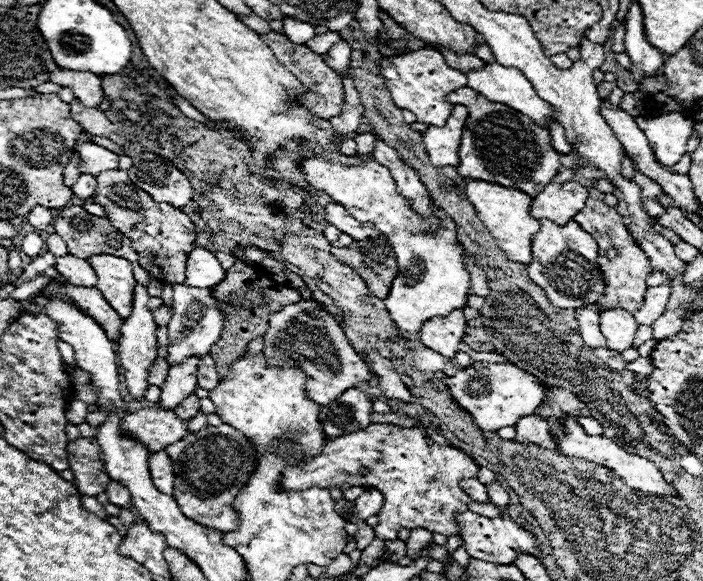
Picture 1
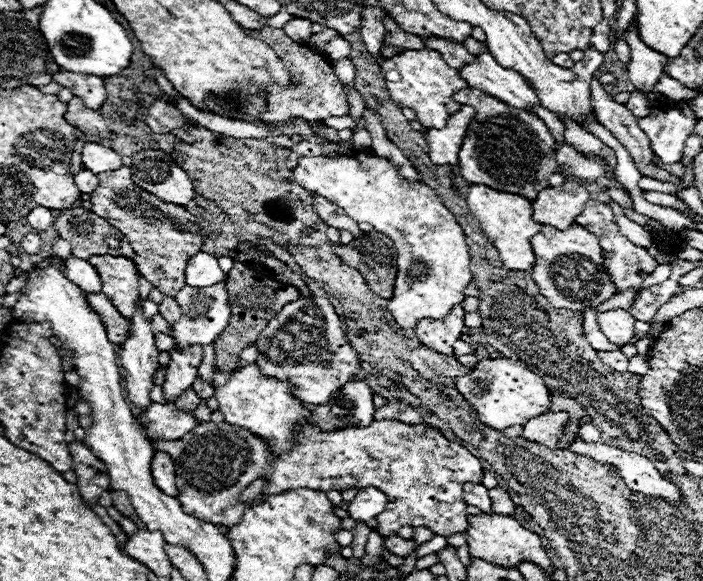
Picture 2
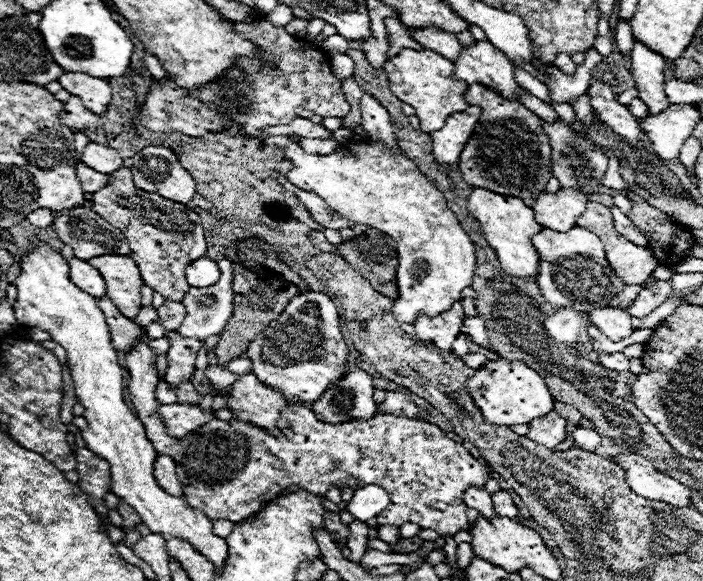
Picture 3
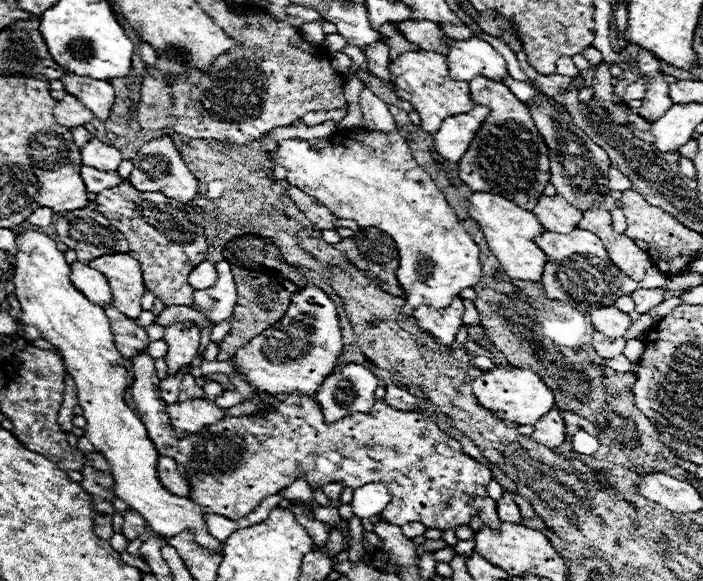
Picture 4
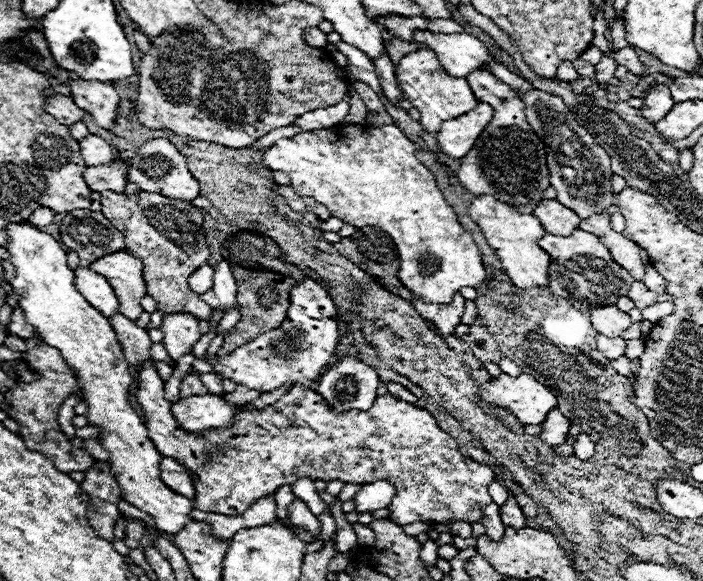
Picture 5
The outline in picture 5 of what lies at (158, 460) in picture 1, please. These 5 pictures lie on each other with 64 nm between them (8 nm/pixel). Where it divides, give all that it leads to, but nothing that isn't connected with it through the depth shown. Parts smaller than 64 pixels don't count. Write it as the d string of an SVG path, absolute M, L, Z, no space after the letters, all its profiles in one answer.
M174 458L160 460L160 478L172 492L178 492L178 494L194 500L192 478L190 478L188 470L182 464L178 464Z

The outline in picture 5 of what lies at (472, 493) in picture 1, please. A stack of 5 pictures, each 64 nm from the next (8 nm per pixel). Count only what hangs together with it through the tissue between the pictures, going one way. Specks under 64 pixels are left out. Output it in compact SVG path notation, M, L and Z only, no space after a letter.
M490 502L486 508L484 508L484 514L482 514L482 524L486 526L486 534L492 538L492 540L500 540L502 534L504 534L504 524L502 524L502 518L500 518L500 506Z

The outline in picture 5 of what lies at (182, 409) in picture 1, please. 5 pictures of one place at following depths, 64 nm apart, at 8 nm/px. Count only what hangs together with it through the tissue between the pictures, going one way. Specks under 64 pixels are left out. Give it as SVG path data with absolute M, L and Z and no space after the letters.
M188 374L182 384L180 384L180 398L188 398L188 396L202 396L206 394L206 386L200 382L198 374Z

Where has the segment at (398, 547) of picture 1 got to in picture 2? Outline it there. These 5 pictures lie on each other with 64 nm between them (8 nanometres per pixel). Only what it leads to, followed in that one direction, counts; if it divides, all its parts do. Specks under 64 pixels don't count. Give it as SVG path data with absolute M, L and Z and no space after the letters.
M390 536L390 538L384 540L384 546L386 546L386 550L388 550L390 554L406 558L406 556L412 552L414 542L412 542L412 540L404 540L404 538L400 538L400 536Z

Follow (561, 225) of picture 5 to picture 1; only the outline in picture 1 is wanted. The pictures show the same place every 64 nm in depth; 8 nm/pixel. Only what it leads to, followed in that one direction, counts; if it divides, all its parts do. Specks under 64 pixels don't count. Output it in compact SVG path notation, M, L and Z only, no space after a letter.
M550 182L532 200L530 214L536 220L548 218L556 224L568 224L588 200L588 190L578 182Z

